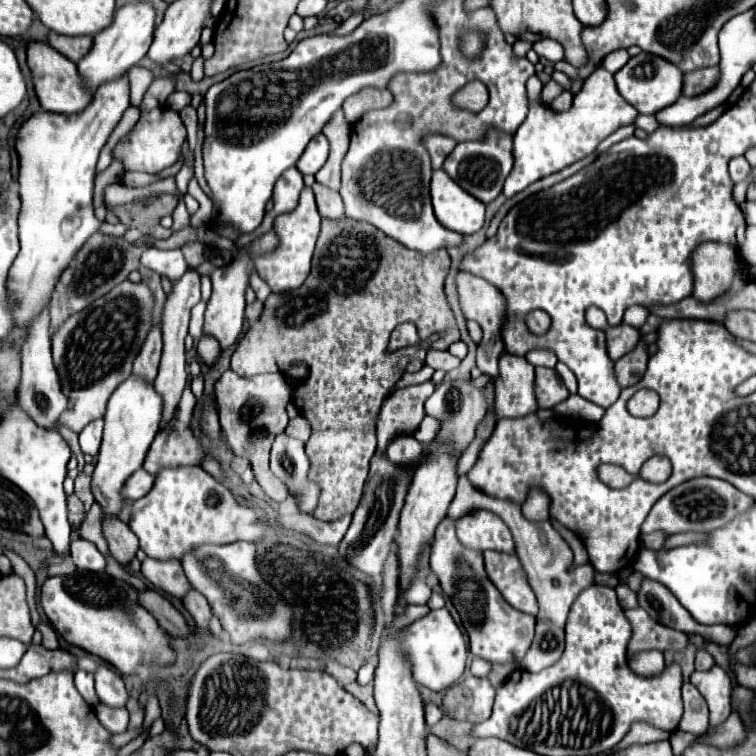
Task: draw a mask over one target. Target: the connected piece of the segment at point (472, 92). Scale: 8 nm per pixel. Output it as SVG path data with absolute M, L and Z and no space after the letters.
M471 81L467 83L463 89L459 89L455 95L453 95L453 103L461 109L469 109L473 113L481 111L485 105L487 105L487 99L489 99L489 93L487 93L487 87L481 83L481 81Z

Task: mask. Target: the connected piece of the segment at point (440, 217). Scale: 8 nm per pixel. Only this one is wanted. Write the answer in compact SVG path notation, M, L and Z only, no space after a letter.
M443 169L433 171L431 199L437 221L459 235L471 235L485 223L485 205L463 191Z

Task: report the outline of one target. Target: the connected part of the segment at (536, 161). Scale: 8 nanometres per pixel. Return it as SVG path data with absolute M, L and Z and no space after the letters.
M599 67L595 69L583 83L581 91L575 93L575 103L569 111L557 113L551 107L539 105L537 97L541 91L539 77L529 77L527 96L529 111L523 125L513 135L513 171L509 173L503 195L513 197L515 193L523 191L527 185L565 169L567 165L587 157L597 149L597 145L611 133L615 133L623 125L633 125L637 119L637 111L629 105L617 91L613 75Z

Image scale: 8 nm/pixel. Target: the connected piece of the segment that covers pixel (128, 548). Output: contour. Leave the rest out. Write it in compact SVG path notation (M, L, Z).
M105 519L103 521L103 535L107 537L111 555L117 559L117 563L121 567L127 569L139 549L137 535L121 519Z

